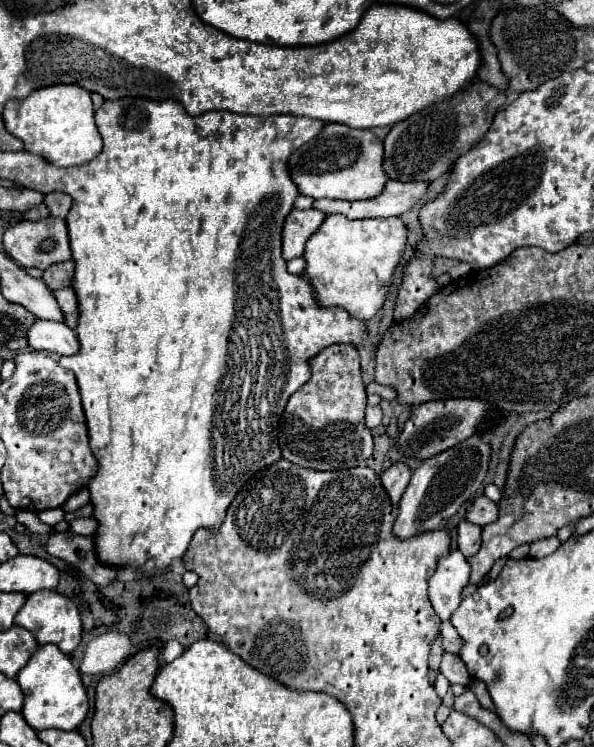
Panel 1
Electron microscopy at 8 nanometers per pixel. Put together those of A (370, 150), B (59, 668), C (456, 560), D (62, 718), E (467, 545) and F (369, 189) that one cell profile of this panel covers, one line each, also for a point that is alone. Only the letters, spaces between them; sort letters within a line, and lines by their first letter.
A F
B D
C
E

